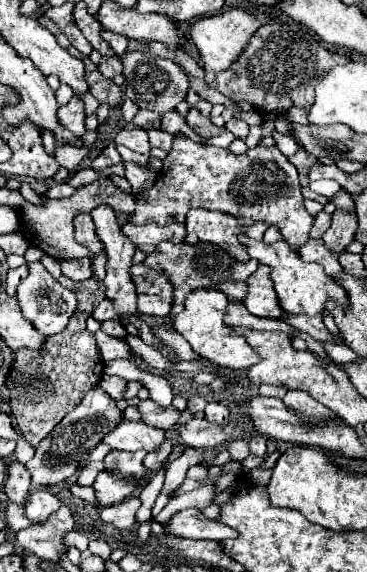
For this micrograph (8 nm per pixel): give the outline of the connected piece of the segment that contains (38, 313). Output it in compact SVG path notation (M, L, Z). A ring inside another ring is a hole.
M29 263L29 277L23 279L21 285L17 287L17 299L19 299L23 315L35 325L35 329L39 329L47 337L63 331L63 327L67 327L77 307L75 293L63 287L55 277L51 277L41 263Z

